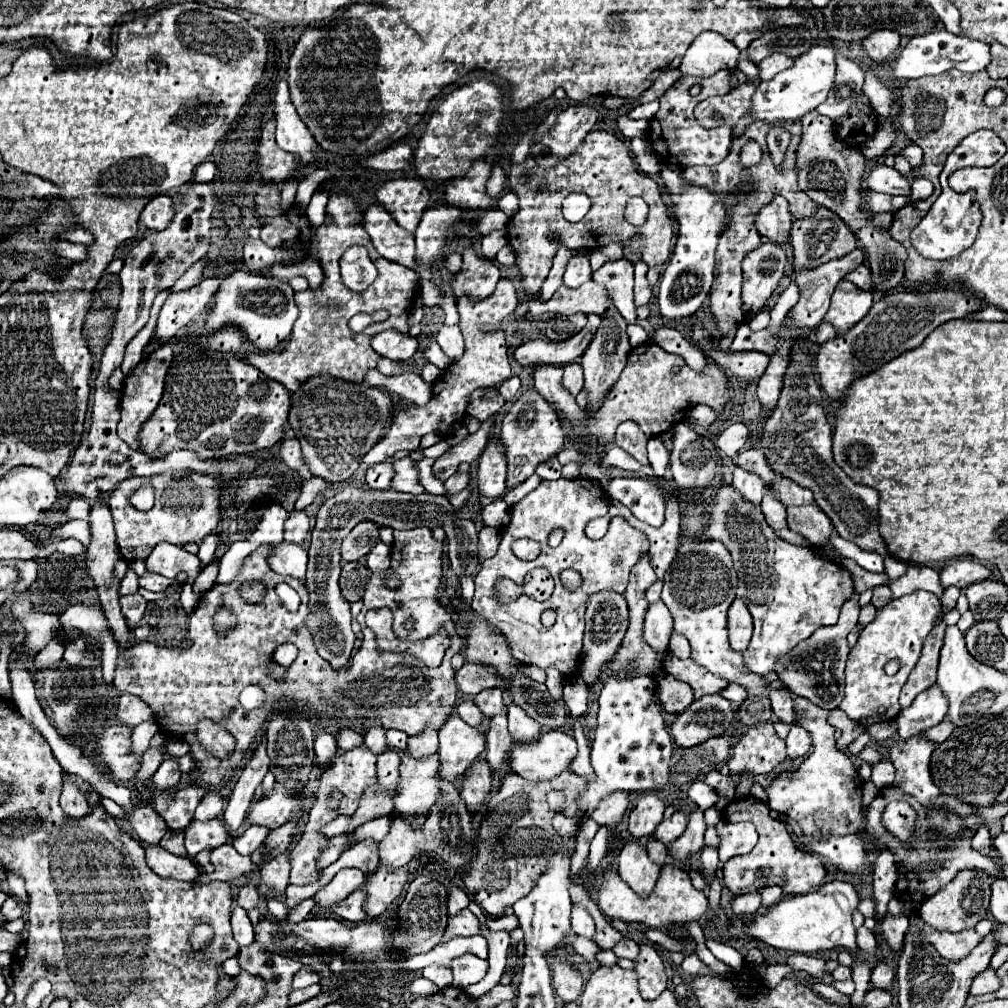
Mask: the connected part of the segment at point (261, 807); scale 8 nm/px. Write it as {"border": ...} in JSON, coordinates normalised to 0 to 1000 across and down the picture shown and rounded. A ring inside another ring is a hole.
{"border":[[[311,755],[311,763],[307,767],[305,777],[295,779],[293,783],[285,783],[281,777],[273,777],[261,793],[249,797],[245,814],[249,818],[261,818],[271,824],[285,814],[303,811],[314,793],[314,781],[320,765],[322,759]]]}

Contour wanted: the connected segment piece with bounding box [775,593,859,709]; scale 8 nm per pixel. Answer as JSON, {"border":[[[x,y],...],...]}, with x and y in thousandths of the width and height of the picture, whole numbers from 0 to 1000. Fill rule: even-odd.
{"border":[[[846,588],[846,591],[836,598],[834,612],[826,622],[811,624],[803,632],[803,638],[795,636],[783,648],[779,648],[771,654],[769,668],[773,670],[773,676],[781,684],[785,684],[789,689],[803,693],[807,699],[811,699],[814,703],[830,703],[836,693],[836,684],[838,684],[836,666],[838,666],[838,656],[842,650],[840,630],[850,620],[850,614],[852,614],[852,588]],[[807,662],[814,664],[814,666],[807,666]]]}

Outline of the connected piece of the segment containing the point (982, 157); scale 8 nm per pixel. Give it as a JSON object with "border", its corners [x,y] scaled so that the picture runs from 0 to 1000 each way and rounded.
{"border":[[[967,130],[957,136],[957,144],[951,144],[941,154],[941,172],[945,172],[951,166],[953,150],[957,148],[957,166],[983,166],[991,160],[991,156],[997,152],[997,144],[991,140],[991,136],[985,130]]]}

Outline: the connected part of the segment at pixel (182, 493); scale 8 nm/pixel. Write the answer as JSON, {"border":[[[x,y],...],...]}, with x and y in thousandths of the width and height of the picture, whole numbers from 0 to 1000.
{"border":[[[165,467],[160,470],[148,472],[153,484],[154,501],[150,507],[136,507],[128,499],[128,493],[133,489],[133,479],[127,479],[127,475],[121,477],[110,489],[106,503],[112,509],[112,519],[116,527],[116,541],[120,551],[126,557],[144,555],[152,543],[160,537],[172,539],[172,541],[184,541],[188,537],[199,539],[201,533],[213,529],[217,519],[217,487],[221,479],[209,471],[186,467],[186,473],[181,473],[179,467]]]}

